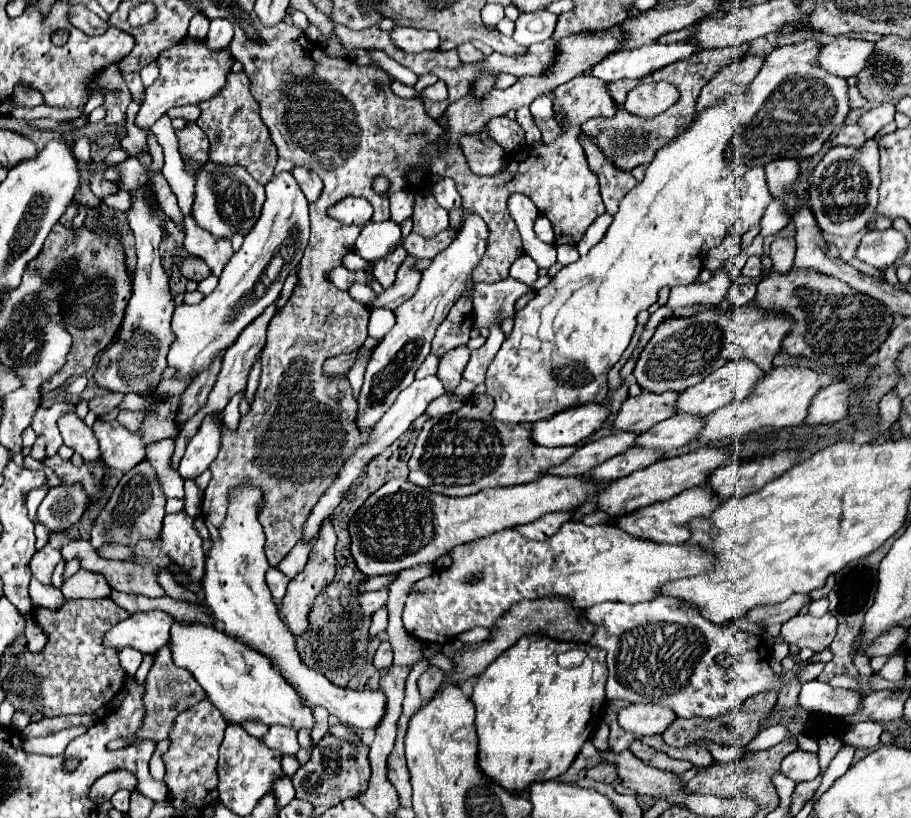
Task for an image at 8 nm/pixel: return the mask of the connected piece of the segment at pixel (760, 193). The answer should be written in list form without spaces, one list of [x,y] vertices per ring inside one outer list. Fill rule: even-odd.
[[[764,168],[748,170],[740,180],[738,188],[742,196],[742,208],[740,208],[740,222],[732,230],[734,238],[742,238],[754,224],[758,224],[772,200],[772,194],[764,178]]]

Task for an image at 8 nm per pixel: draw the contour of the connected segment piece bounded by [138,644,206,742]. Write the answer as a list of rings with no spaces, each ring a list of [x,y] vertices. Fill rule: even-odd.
[[[166,644],[164,648],[160,648],[160,652],[154,654],[154,664],[146,678],[146,696],[144,696],[146,716],[138,736],[150,738],[156,742],[168,738],[170,728],[174,726],[174,716],[182,714],[188,706],[194,706],[196,702],[200,702],[204,696],[206,692],[198,688],[198,682],[194,680],[194,676],[190,676],[190,672],[182,672],[182,668],[174,668],[174,662],[170,660],[170,646]]]

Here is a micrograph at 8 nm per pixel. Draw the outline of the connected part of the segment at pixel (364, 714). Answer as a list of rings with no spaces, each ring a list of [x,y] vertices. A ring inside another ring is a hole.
[[[246,484],[238,486],[230,494],[228,516],[220,528],[220,542],[214,542],[208,560],[206,560],[206,578],[204,592],[206,604],[214,616],[224,624],[224,632],[250,648],[260,650],[270,658],[272,668],[276,668],[310,706],[324,706],[332,716],[342,724],[356,728],[376,728],[384,716],[386,698],[382,692],[360,692],[350,688],[340,688],[332,684],[324,674],[310,670],[296,650],[296,638],[286,628],[276,602],[270,596],[268,584],[264,580],[266,570],[270,568],[264,554],[264,532],[256,520],[258,508],[262,504],[262,492]]]

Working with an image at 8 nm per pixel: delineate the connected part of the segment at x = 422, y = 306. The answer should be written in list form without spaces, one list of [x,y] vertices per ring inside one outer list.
[[[466,212],[466,220],[456,236],[456,240],[440,252],[432,264],[422,272],[422,282],[418,286],[418,292],[404,302],[400,308],[396,308],[396,324],[394,328],[382,338],[378,348],[374,350],[364,376],[364,386],[358,400],[358,422],[364,428],[372,428],[392,406],[400,390],[410,386],[414,382],[414,372],[424,362],[424,358],[430,354],[430,344],[434,338],[436,328],[442,324],[450,308],[454,306],[454,300],[462,296],[472,282],[472,272],[482,260],[482,254],[486,254],[488,248],[488,236],[490,230],[486,228],[486,222],[480,216],[474,216],[474,212]]]

